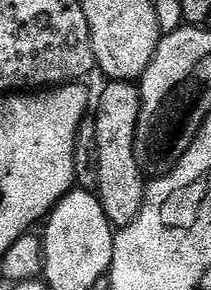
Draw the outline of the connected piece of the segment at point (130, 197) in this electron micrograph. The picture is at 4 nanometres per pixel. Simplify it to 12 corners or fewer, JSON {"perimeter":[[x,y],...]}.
{"perimeter":[[111,81],[93,111],[97,194],[112,227],[141,213],[139,89]]}

